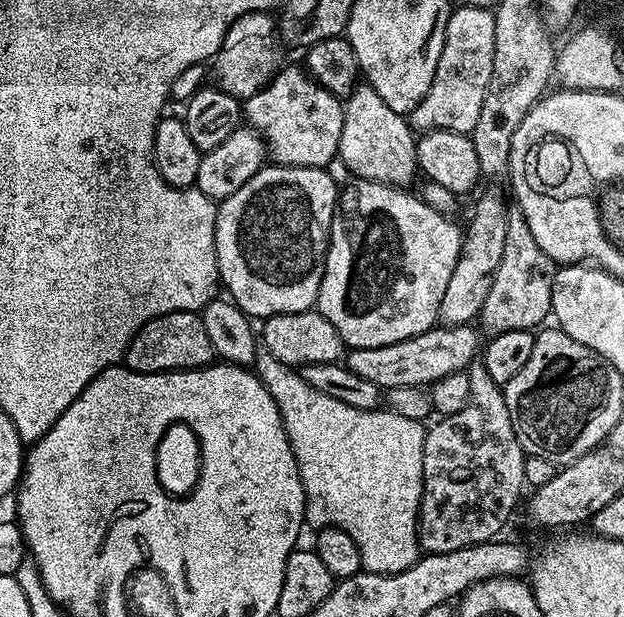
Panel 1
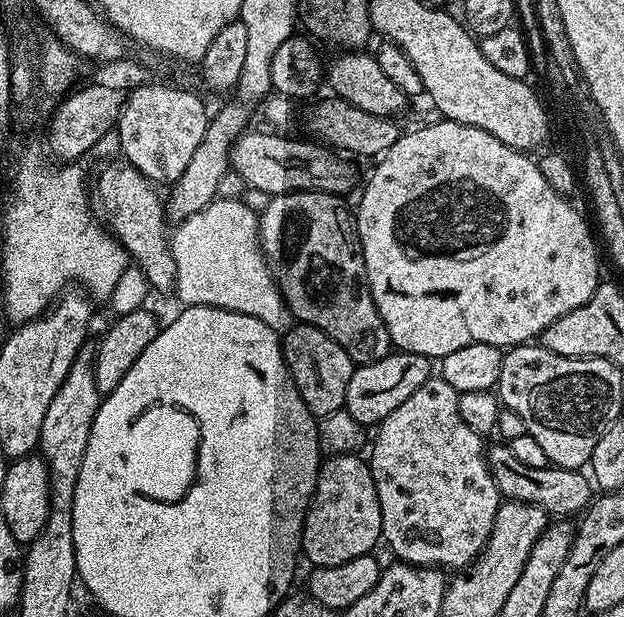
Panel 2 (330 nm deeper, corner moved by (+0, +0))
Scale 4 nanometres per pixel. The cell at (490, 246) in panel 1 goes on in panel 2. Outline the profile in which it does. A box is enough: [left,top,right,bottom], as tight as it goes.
[343,350,434,426]

